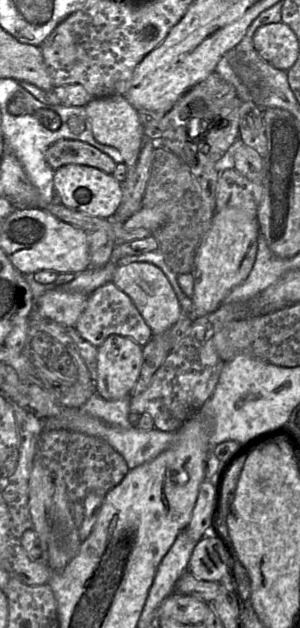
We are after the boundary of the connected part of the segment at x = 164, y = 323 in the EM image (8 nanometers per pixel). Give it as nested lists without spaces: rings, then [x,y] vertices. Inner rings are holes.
[[[148,262],[117,265],[112,283],[132,300],[153,334],[162,334],[174,326],[182,316],[179,299],[163,271]]]

